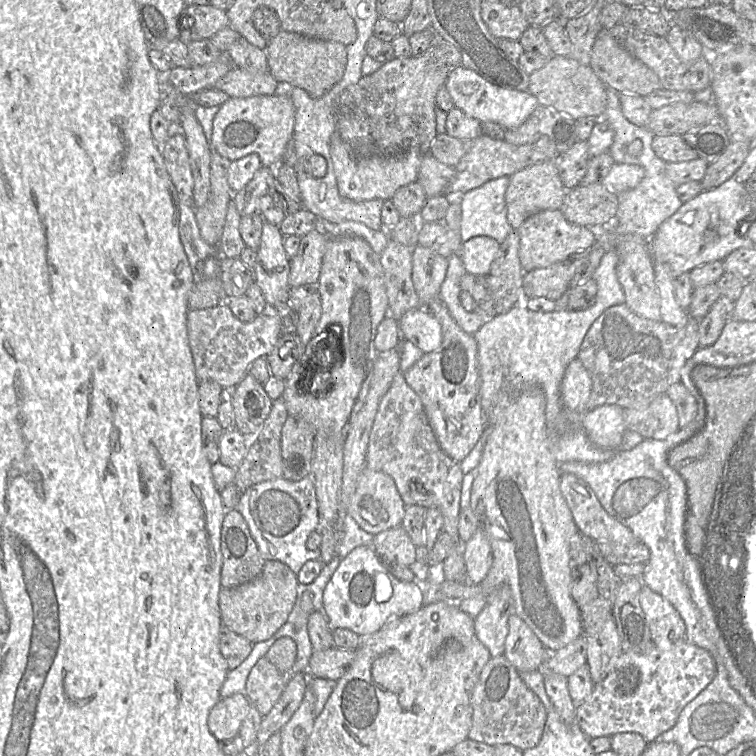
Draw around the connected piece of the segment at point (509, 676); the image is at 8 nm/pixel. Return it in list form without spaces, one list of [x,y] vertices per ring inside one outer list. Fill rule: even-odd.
[[[504,655],[491,657],[484,665],[471,695],[472,725],[468,738],[490,746],[511,744],[524,751],[534,748],[540,741],[547,720],[547,710],[538,696],[530,690],[518,670]]]

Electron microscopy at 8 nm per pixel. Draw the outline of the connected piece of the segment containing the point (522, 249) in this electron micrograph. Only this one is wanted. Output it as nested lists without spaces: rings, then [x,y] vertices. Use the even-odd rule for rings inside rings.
[[[560,209],[543,210],[527,218],[517,229],[519,235],[519,260],[524,272],[548,267],[569,256],[588,251],[596,241],[596,231],[571,223]]]

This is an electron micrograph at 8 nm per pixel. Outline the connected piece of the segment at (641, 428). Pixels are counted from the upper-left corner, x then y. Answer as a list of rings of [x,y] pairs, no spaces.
[[[666,395],[655,397],[642,409],[624,409],[627,430],[644,438],[665,439],[679,429],[679,418],[673,401]]]

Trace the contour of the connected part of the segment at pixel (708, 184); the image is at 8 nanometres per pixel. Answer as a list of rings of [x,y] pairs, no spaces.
[[[731,141],[726,151],[717,161],[709,164],[701,181],[703,191],[709,191],[729,180],[747,158],[752,141]]]

